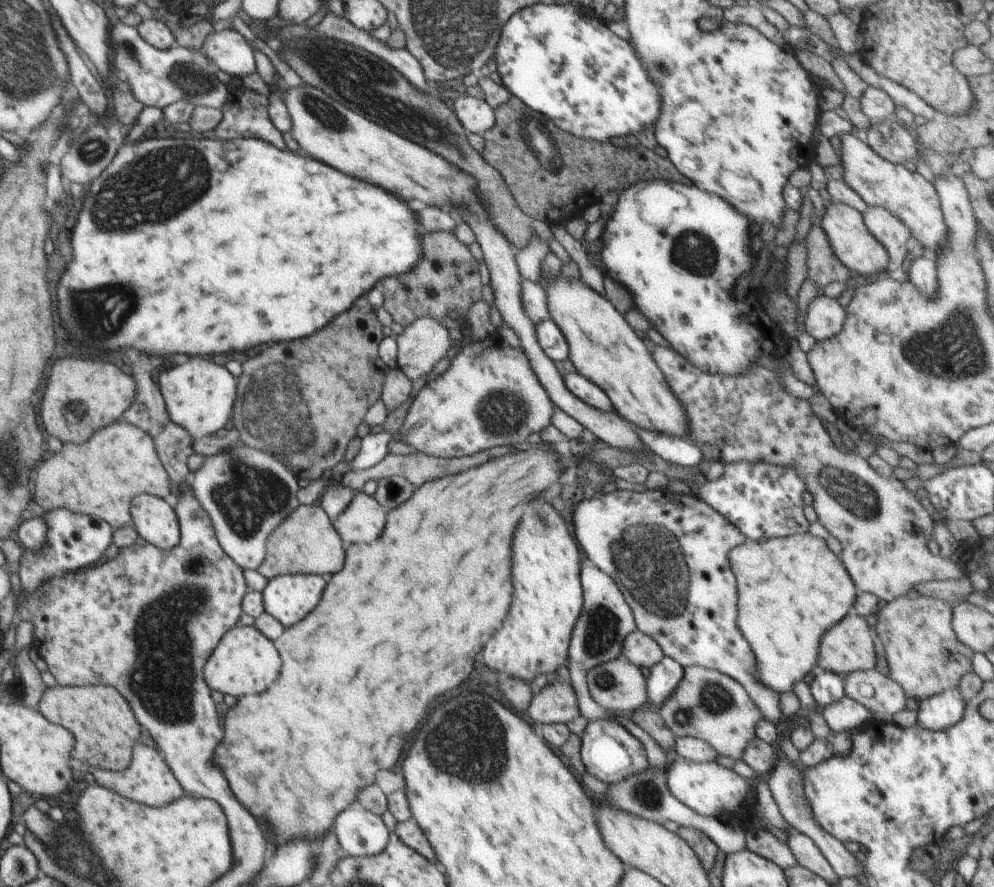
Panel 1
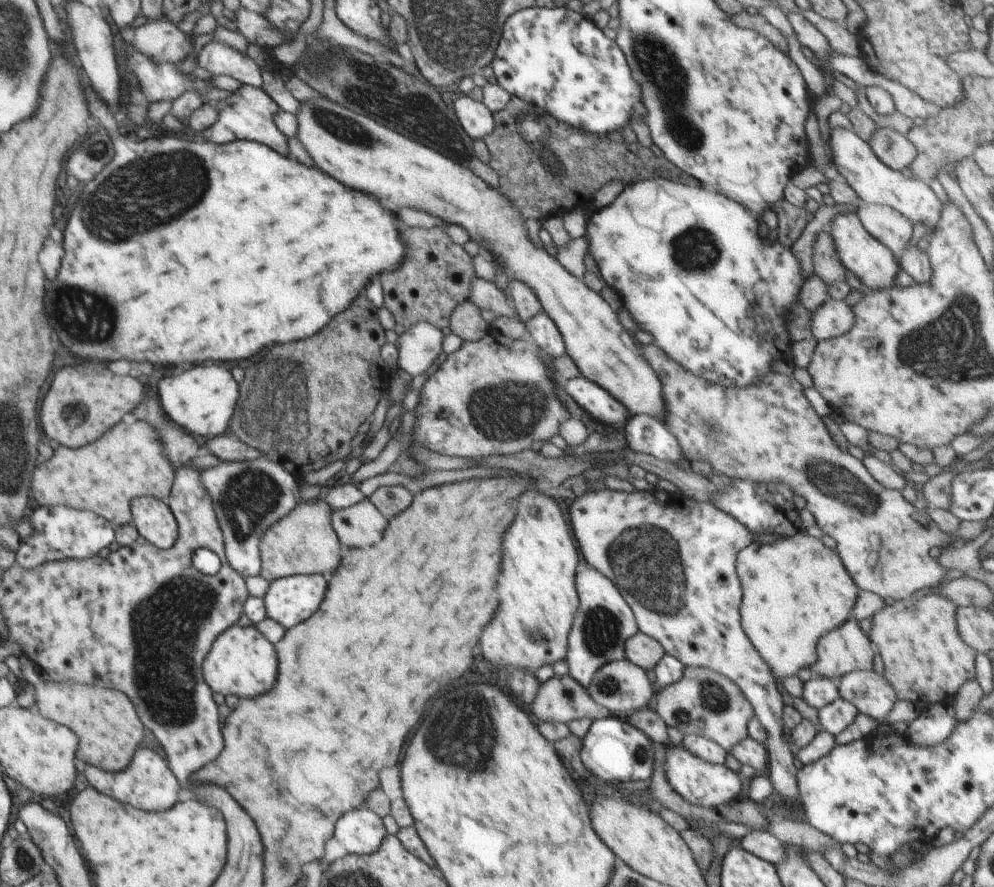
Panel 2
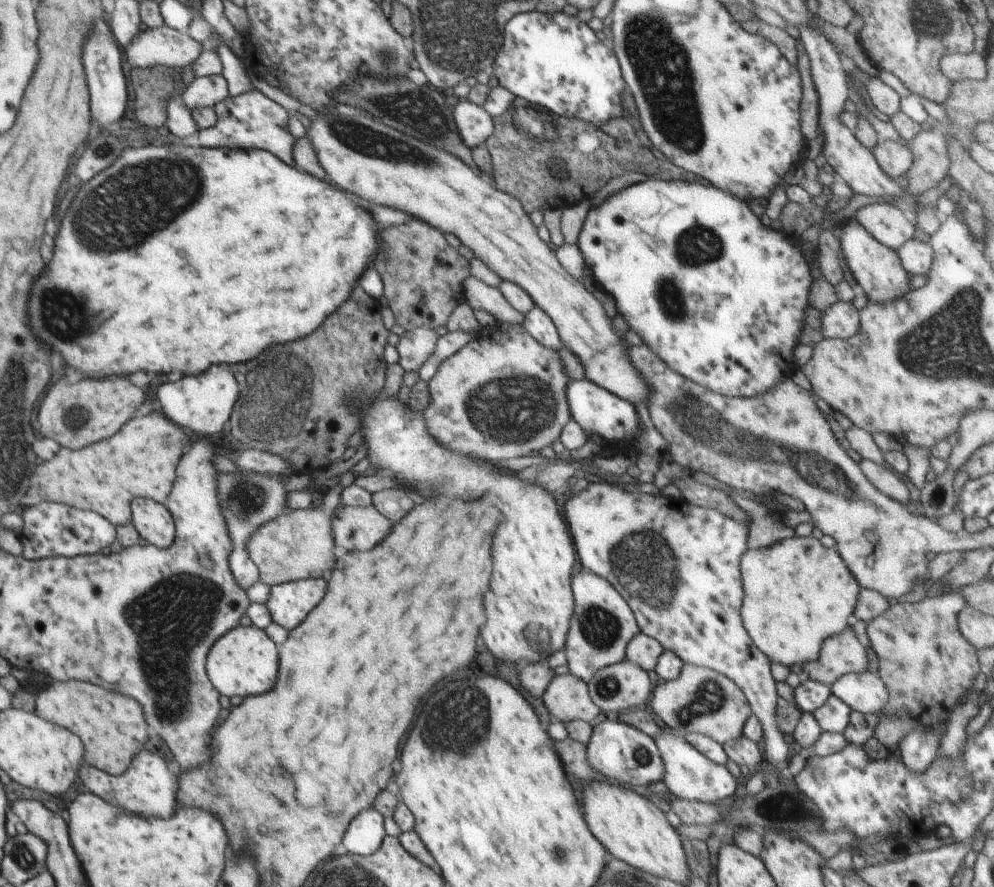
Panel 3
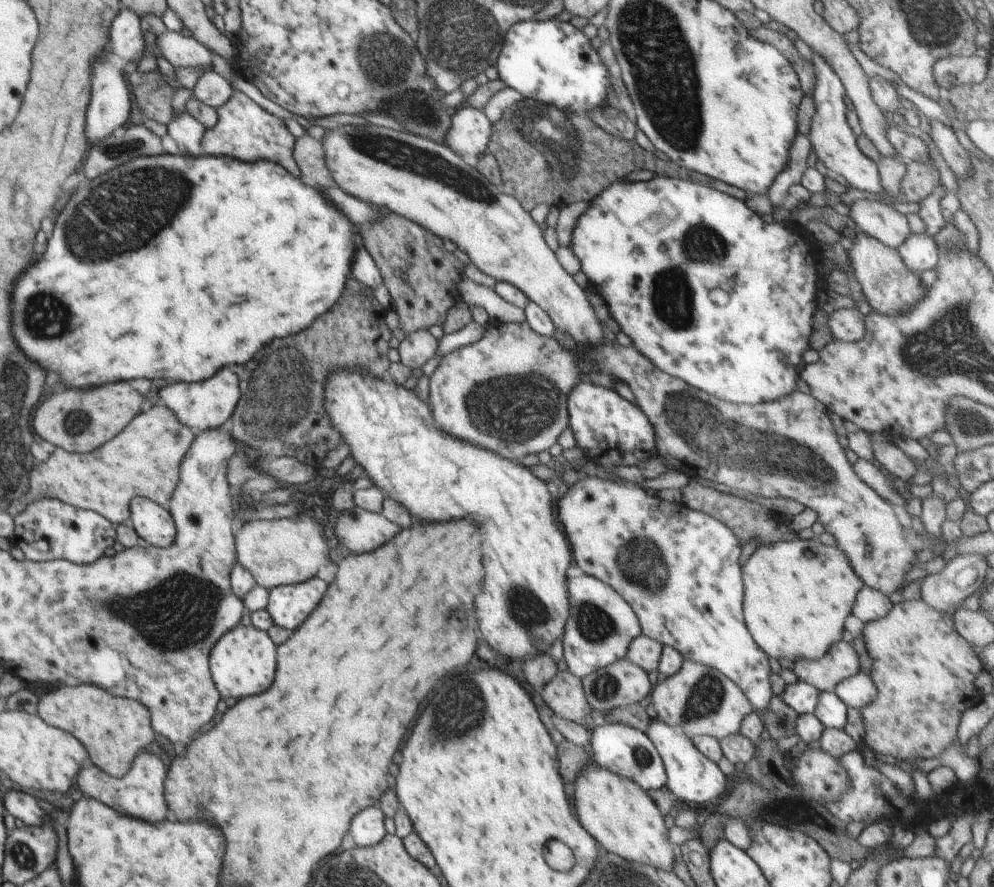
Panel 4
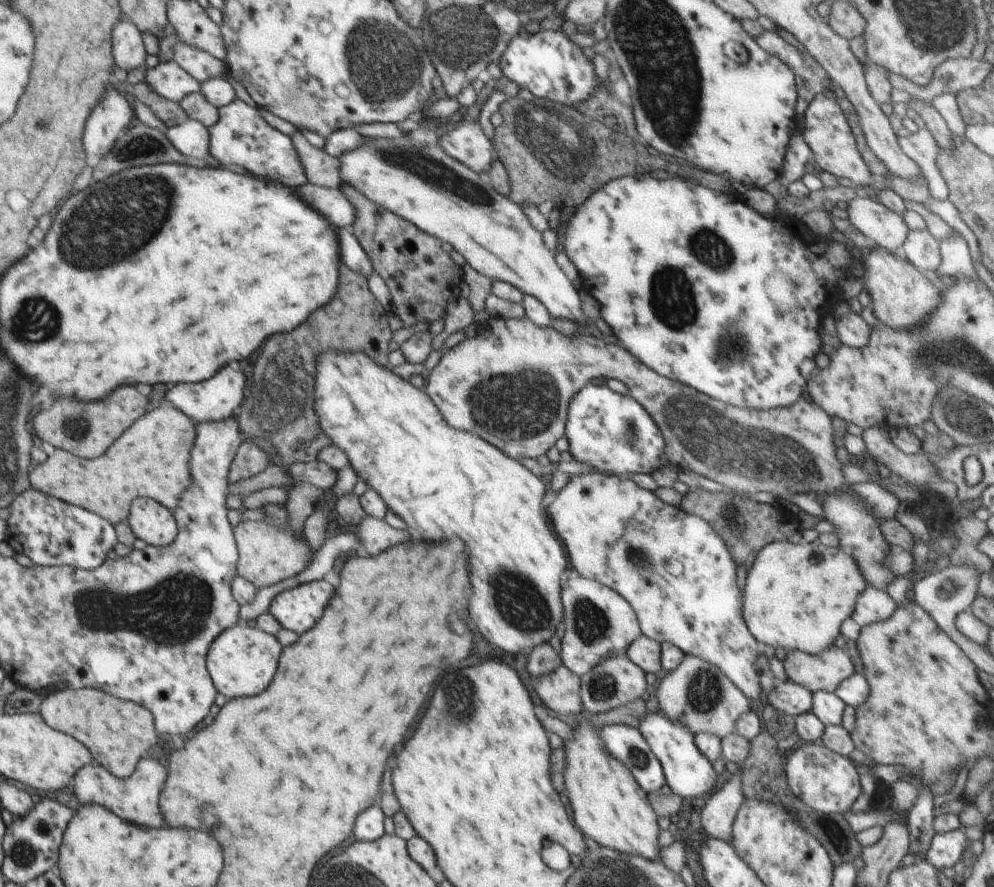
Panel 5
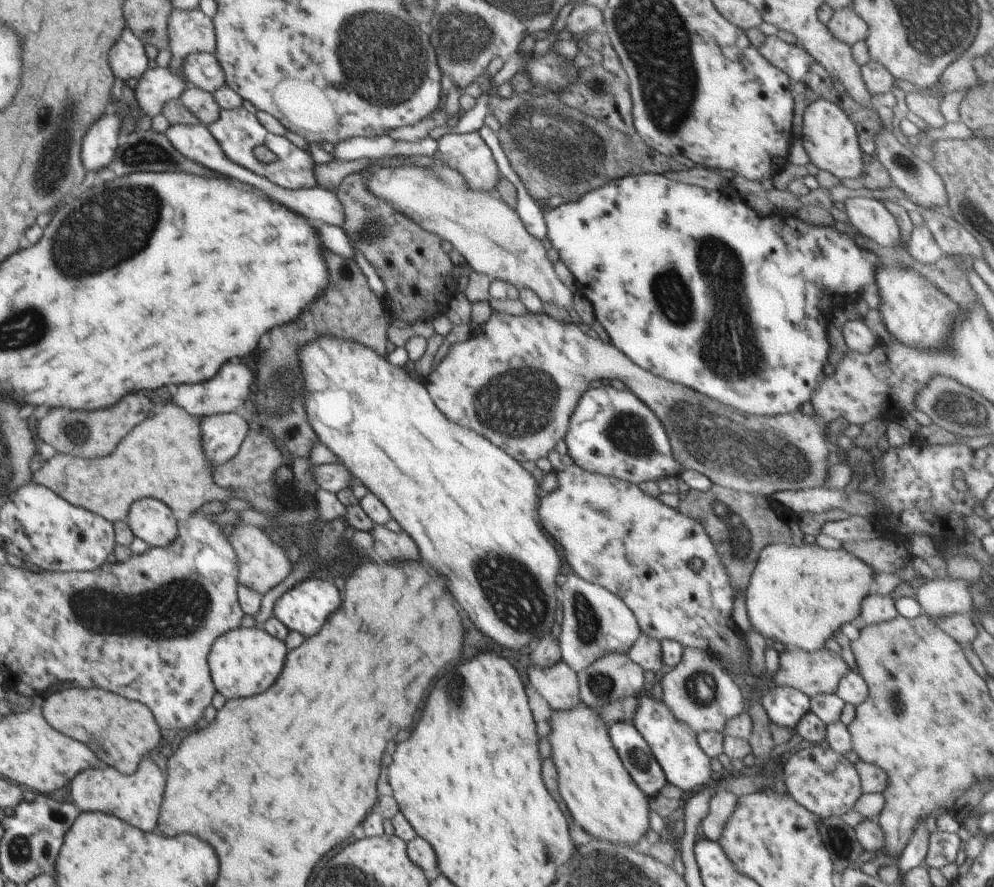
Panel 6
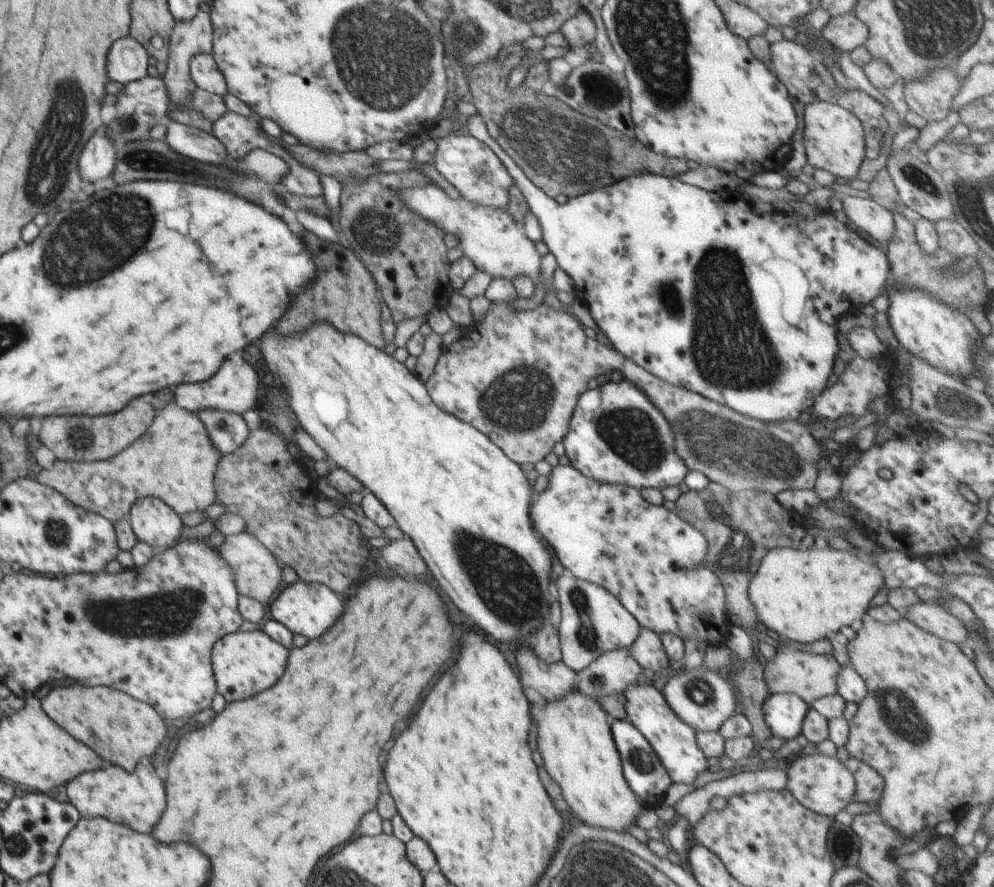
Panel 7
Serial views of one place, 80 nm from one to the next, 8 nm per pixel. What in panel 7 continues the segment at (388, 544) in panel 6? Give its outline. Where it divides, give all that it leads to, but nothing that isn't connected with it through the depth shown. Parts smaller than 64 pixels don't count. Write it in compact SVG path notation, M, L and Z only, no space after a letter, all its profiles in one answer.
M402 537L400 540L392 541L389 546L380 548L377 552L382 552L384 560L390 564L388 568L396 572L398 576L424 576L428 574L428 568L424 560L420 558L418 550L414 548L414 543L409 537Z

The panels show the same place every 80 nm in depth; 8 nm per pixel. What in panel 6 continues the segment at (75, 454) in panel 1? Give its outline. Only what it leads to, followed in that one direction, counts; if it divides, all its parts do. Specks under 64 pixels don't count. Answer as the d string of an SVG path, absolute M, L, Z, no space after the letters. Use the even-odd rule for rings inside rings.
M168 402L162 412L149 416L134 432L130 431L112 456L88 459L56 453L32 474L32 481L115 523L126 521L132 504L146 497L165 502L173 512L191 513L196 513L206 502L233 498L213 481L212 466L203 451L200 419ZM94 484L98 484L98 492L90 492Z

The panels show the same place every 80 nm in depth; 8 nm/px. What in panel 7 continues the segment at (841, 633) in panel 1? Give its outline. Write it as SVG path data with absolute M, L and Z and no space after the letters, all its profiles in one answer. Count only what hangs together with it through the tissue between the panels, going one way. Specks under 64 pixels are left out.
M784 646L776 648L773 660L763 660L762 678L770 695L774 693L792 693L799 696L806 704L819 698L837 693L837 678L841 665L832 654L816 654L804 650L789 650Z

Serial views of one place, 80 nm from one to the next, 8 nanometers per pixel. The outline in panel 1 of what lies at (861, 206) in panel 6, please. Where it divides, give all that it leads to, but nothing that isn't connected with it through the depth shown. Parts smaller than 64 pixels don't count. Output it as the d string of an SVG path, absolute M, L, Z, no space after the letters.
M868 207L863 213L863 220L870 234L885 248L891 266L902 266L904 260L910 257L907 241L911 236L904 222L883 207Z

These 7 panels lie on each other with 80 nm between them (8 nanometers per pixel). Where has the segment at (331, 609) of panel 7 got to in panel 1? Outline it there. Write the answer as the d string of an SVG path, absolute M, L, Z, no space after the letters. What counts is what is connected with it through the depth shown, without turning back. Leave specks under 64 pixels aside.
M296 574L275 577L268 582L262 593L265 613L276 618L284 629L295 626L310 610L314 610L324 586L326 582L319 575Z

